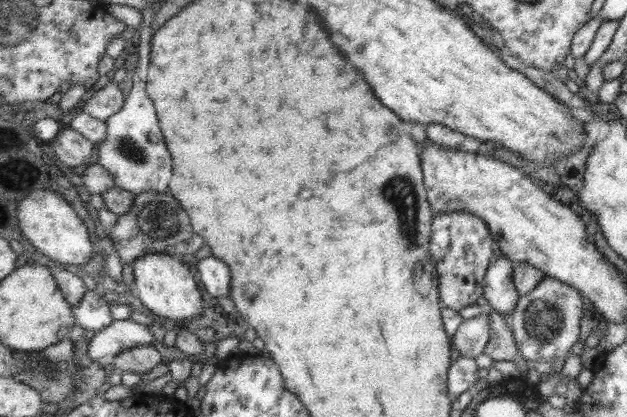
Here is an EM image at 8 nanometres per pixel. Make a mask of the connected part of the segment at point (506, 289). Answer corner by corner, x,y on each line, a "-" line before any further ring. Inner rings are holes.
501,255
490,262
483,276
482,296
487,301
487,310
493,309
504,318
509,318
518,299
512,283
513,262

